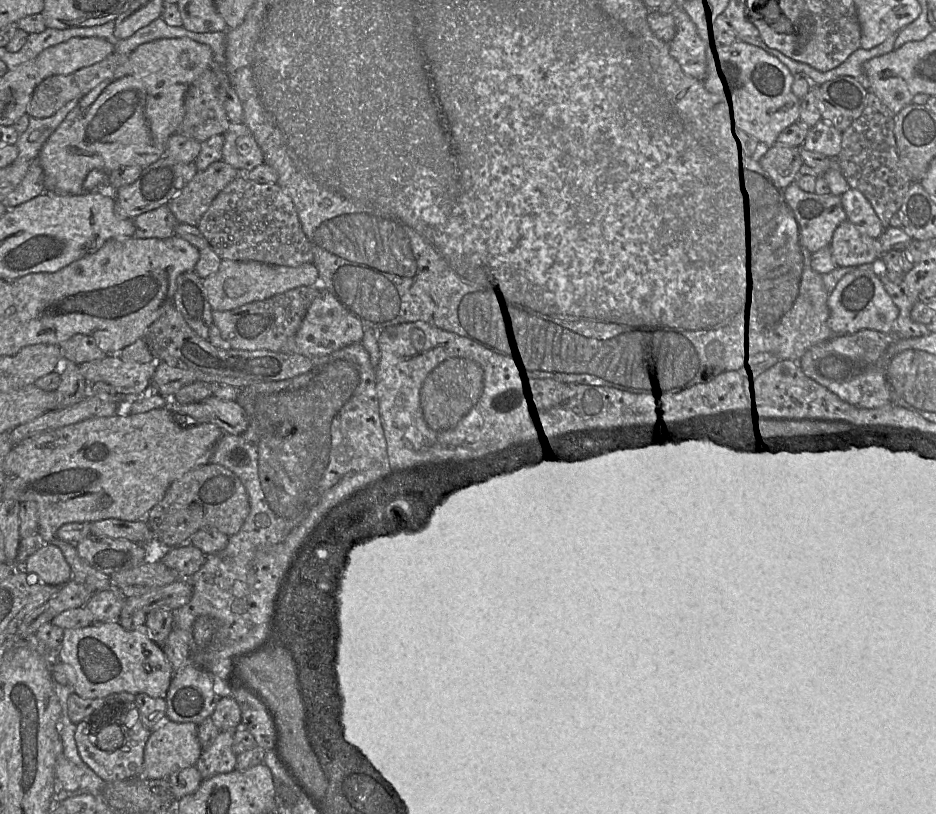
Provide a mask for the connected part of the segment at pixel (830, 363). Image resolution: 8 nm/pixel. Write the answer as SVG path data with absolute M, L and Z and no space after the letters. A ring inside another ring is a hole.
M861 329L857 332L836 335L810 347L799 359L803 372L835 393L842 400L862 408L874 408L889 404L890 398L879 359L888 345L899 335L896 331L882 332Z

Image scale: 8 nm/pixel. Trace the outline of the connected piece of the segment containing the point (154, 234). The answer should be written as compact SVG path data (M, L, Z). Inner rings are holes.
M162 205L134 219L135 232L133 238L167 239L175 235L175 228L178 224L179 222L168 205Z

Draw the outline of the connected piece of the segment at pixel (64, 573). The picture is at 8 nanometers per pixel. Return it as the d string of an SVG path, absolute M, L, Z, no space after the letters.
M44 543L27 558L24 571L53 586L62 586L71 580L71 569L62 551L50 543Z

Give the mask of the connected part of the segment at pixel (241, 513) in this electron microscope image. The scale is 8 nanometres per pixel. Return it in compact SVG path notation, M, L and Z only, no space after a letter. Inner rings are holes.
M207 463L196 467L175 480L164 498L146 517L154 538L161 544L175 548L202 528L213 527L232 536L239 532L250 512L247 490L241 480L219 464Z

